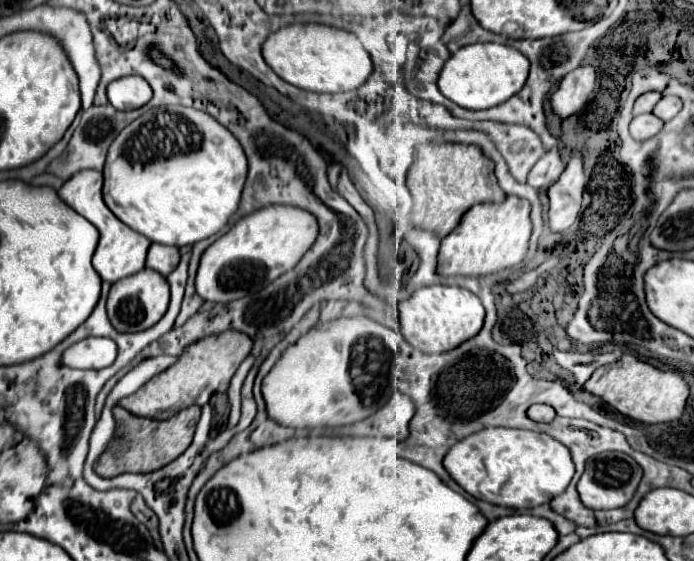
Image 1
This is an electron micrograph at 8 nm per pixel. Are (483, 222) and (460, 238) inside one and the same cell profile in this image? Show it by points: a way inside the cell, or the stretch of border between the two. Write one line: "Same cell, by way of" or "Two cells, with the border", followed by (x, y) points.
Same cell, by way of (469, 238)

